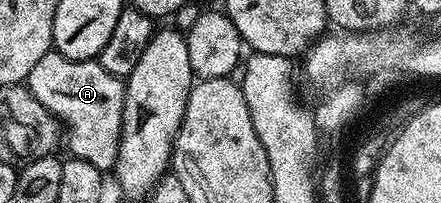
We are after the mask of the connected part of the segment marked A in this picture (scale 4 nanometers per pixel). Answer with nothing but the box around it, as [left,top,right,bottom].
[26,49,124,173]

